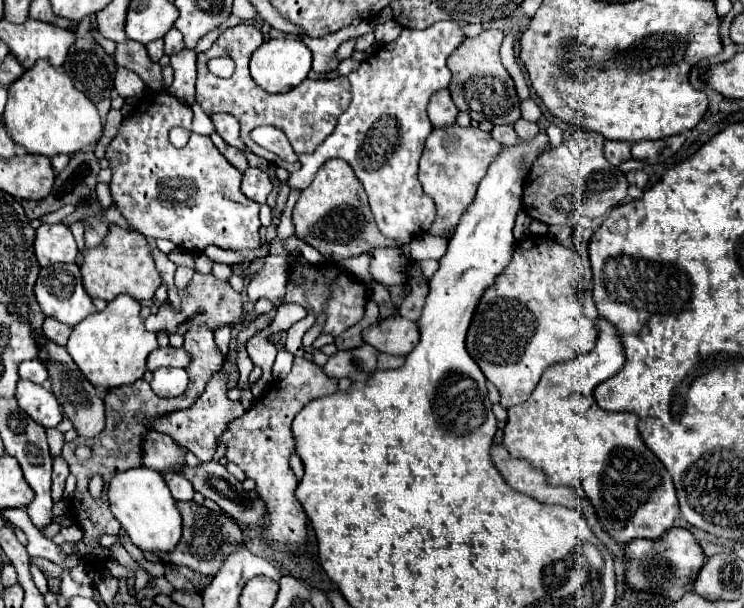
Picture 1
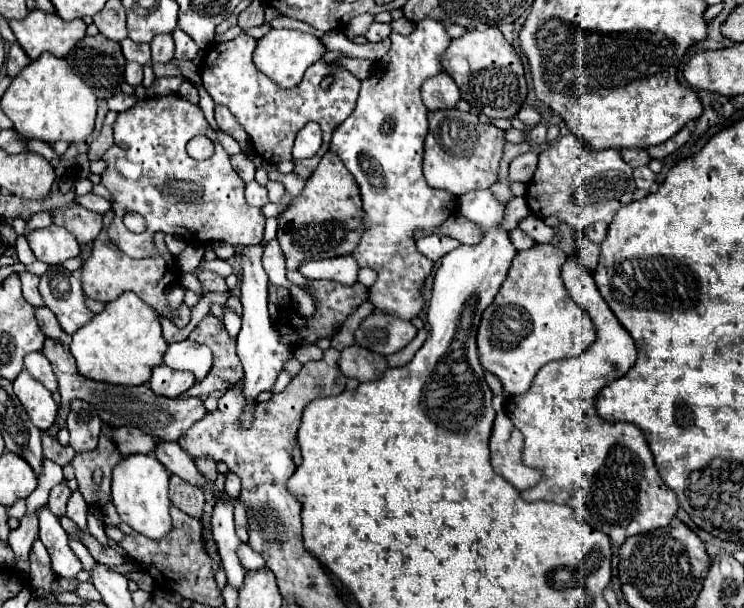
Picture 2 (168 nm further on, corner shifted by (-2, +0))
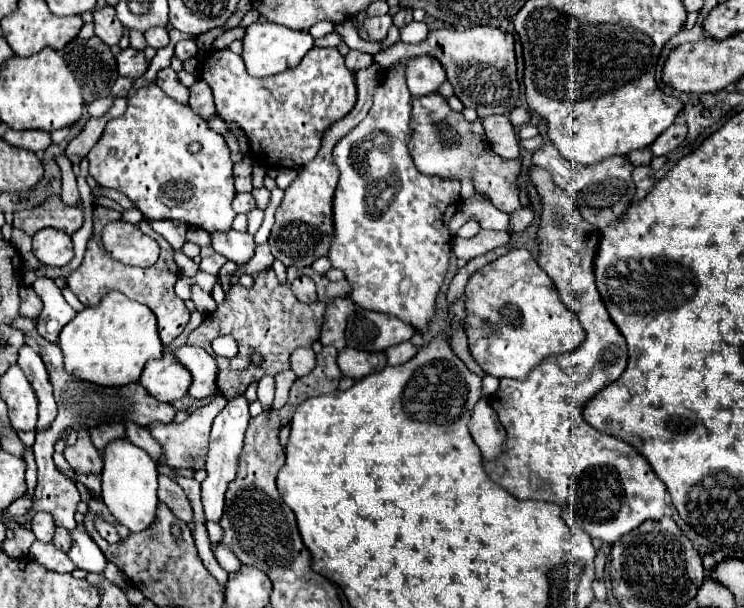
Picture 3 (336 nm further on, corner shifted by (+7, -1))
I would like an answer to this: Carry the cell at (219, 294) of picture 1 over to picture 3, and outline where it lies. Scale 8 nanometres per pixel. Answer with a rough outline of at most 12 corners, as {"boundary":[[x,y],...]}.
{"boundary":[[213,254],[201,260],[201,270],[217,274],[227,260]]}

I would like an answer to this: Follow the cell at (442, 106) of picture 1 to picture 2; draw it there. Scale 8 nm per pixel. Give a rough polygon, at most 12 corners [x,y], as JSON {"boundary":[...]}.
{"boundary":[[446,71],[420,87],[428,109],[454,107],[460,99]]}

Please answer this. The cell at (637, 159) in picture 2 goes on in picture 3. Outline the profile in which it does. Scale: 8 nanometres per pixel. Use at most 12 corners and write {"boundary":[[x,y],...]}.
{"boundary":[[649,148],[633,150],[627,160],[633,166],[649,166],[653,152]]}

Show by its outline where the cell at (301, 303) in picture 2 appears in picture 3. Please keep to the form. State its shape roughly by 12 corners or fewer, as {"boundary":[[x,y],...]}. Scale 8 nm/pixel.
{"boundary":[[269,244],[257,246],[253,260],[241,274],[269,270],[275,258]]}

